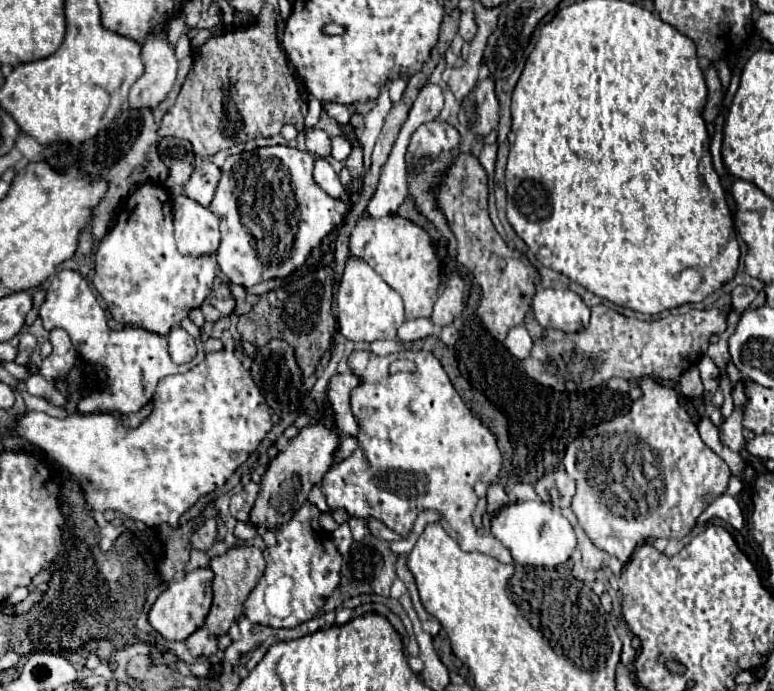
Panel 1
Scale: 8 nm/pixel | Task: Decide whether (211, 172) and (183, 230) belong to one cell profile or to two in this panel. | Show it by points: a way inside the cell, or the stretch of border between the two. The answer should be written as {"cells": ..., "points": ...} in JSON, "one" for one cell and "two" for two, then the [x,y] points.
{"cells":"two","points":[[184,193],[186,196],[189,196],[190,198],[196,200],[196,202],[202,204],[202,206],[209,207]]}

